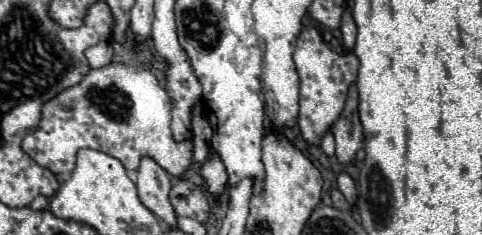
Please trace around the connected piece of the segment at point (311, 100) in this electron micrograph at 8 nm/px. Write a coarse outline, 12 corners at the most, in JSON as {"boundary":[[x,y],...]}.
{"boundary":[[314,27],[294,49],[300,131],[318,145],[358,77]]}

